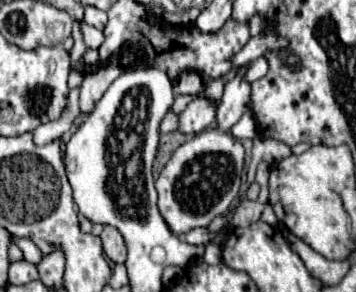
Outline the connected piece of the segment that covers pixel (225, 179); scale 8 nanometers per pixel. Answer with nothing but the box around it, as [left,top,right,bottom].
[156,66,250,234]

